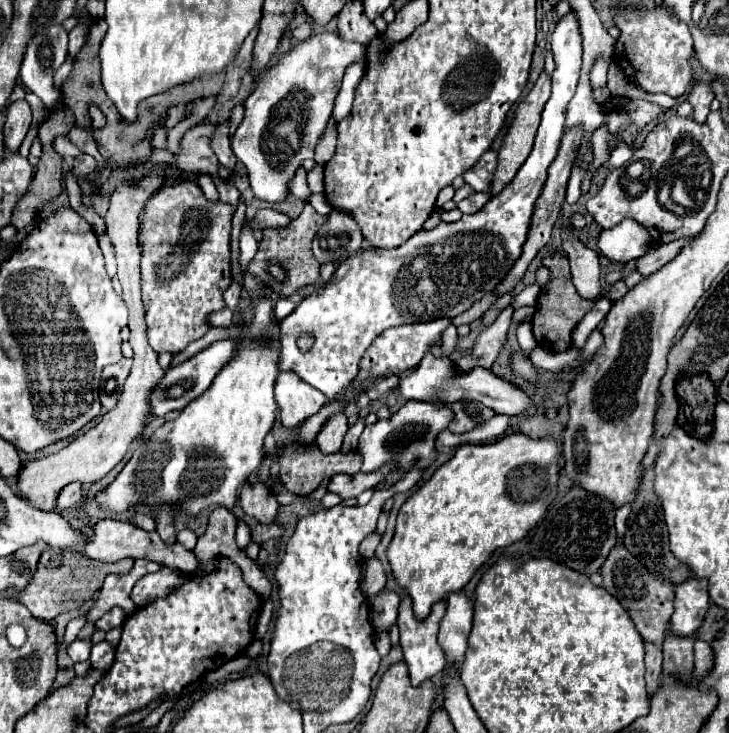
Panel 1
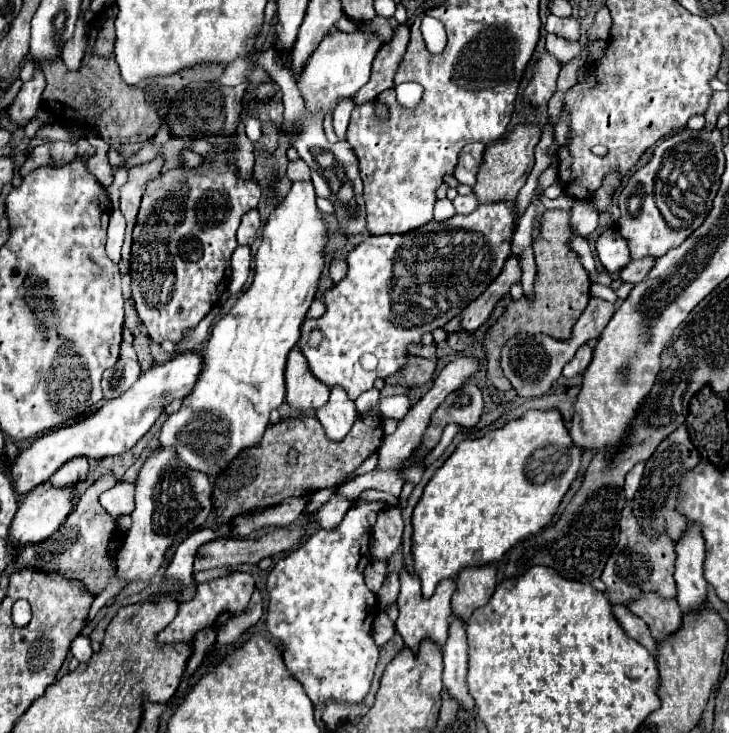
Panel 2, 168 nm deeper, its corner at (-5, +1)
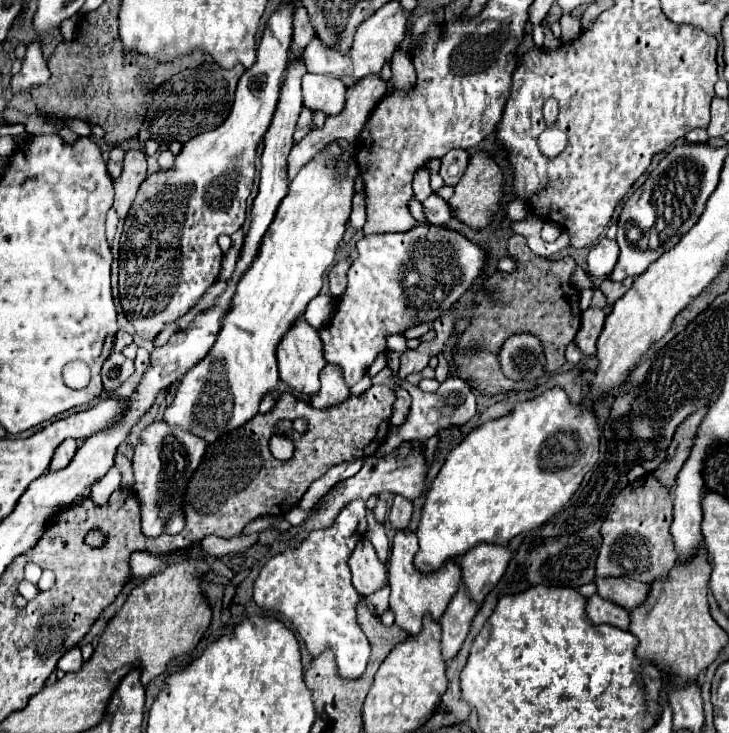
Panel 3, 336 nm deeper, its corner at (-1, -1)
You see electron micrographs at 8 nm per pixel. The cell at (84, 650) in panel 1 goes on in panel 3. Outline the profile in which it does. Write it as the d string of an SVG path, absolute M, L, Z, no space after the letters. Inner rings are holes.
M72 648L68 650L60 660L58 660L58 670L62 672L76 672L78 668L82 666L82 654L80 654L80 648Z

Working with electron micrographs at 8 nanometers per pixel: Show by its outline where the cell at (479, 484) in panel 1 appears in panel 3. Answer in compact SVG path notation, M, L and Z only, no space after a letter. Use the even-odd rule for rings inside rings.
M550 388L546 390L544 394L532 398L532 400L526 400L526 402L518 402L514 406L514 410L502 418L496 418L496 420L488 420L484 422L482 426L478 426L476 430L472 430L458 446L454 446L448 456L446 456L446 462L444 466L440 468L438 476L432 480L430 484L430 490L426 494L426 502L422 506L422 516L420 516L420 526L416 530L418 534L418 552L416 552L416 568L420 568L422 572L434 572L436 568L440 568L446 560L450 558L458 558L462 554L466 554L470 548L474 548L476 544L480 542L488 542L488 544L508 544L516 534L520 532L528 532L528 530L534 530L534 528L540 528L542 524L546 524L554 514L558 514L566 502L574 496L574 492L580 488L584 476L592 470L592 466L598 462L598 454L600 454L600 426L598 426L598 416L594 414L592 408L586 408L582 404L572 404L572 400L568 398L568 394L564 392L564 388Z

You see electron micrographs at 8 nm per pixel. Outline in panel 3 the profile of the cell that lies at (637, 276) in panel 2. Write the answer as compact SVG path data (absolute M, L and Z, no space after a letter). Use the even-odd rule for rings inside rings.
M602 280L602 284L598 286L602 290L602 294L606 296L606 302L612 306L628 288L630 288L632 280L624 280L622 284L614 284L612 280Z

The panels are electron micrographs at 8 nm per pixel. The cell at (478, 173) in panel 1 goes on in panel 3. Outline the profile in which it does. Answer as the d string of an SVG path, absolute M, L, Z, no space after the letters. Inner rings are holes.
M450 150L444 158L442 158L442 166L440 166L440 176L444 178L444 182L448 186L454 186L462 172L466 170L466 164L468 164L468 154L466 150Z

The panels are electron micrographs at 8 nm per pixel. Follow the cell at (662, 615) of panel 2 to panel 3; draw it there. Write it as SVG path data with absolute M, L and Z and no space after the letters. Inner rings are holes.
M610 576L610 578L594 578L598 594L622 608L636 608L648 594L648 584L632 580L628 576Z

